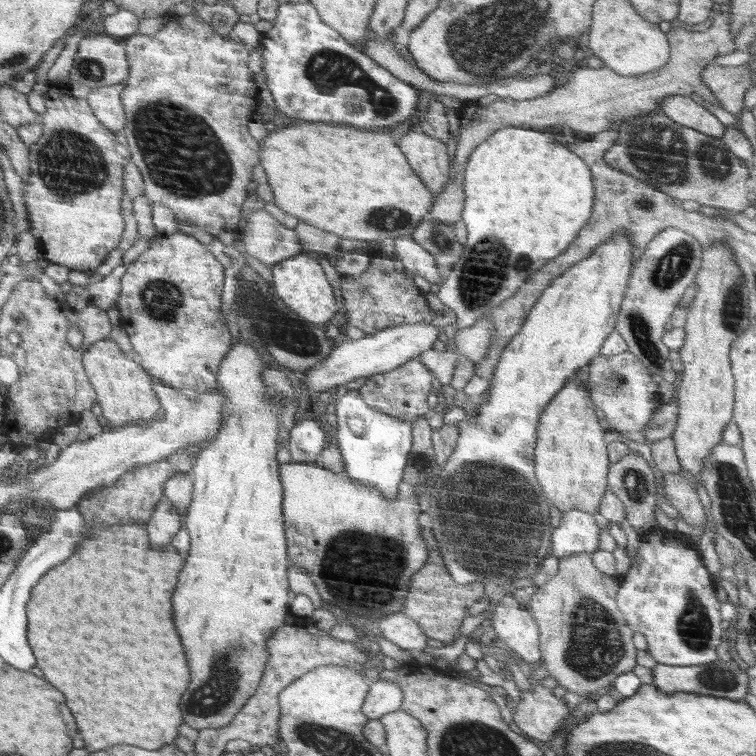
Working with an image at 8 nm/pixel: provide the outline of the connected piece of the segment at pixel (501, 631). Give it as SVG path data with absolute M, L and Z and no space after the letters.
M512 594L499 600L493 614L493 627L508 649L524 663L542 663L542 650L538 650L538 626L530 612L524 610Z

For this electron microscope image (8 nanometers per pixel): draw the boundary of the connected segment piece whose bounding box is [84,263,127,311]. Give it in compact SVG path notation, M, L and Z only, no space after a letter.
M121 263L107 277L97 283L88 284L85 296L89 304L99 308L111 310L116 307L121 293L121 278L126 272L127 266Z

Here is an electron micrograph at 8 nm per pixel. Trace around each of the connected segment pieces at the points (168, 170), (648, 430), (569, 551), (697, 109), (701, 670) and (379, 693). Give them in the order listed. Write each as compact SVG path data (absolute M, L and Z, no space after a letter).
M196 14L172 17L165 25L162 25L158 32L150 35L137 32L135 35L129 36L126 40L125 51L129 64L129 75L124 80L125 87L121 92L121 102L126 117L122 132L127 138L128 144L131 144L132 162L139 168L143 176L145 184L143 195L150 200L151 204L166 205L180 222L196 225L214 236L236 228L236 222L240 222L240 214L242 214L242 202L246 200L248 184L252 180L252 168L258 164L258 151L260 150L258 142L248 134L248 128L246 128L246 124L250 122L254 104L256 104L256 94L258 94L258 88L252 82L252 72L249 68L250 52L244 48L244 44L234 42L233 37L229 39L218 34Z
M676 397L668 404L661 404L641 431L648 444L672 437L677 427L678 417L679 408Z
M572 509L563 512L560 525L553 529L551 534L551 543L553 548L553 555L558 559L565 556L574 555L579 552L589 552L592 554L598 550L598 538L600 528L594 524L594 518L590 514L580 509Z
M672 95L660 102L659 110L678 124L698 129L710 136L721 137L726 131L726 127L714 113L692 101L690 96Z
M736 657L728 662L720 659L714 663L692 666L670 666L658 663L652 670L652 685L668 694L687 692L740 701L745 701L745 697L749 694L746 666L742 665Z
M379 679L373 681L371 692L367 695L362 711L366 713L369 720L376 720L400 709L403 698L404 693L397 684Z

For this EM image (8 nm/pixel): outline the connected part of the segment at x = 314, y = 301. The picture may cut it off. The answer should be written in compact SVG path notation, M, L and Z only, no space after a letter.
M302 252L299 255L291 256L271 266L271 271L278 297L288 308L292 309L292 312L298 314L302 320L306 320L310 324L312 322L314 324L324 324L336 314L332 286L328 284L320 264L314 258L310 258L310 253Z

